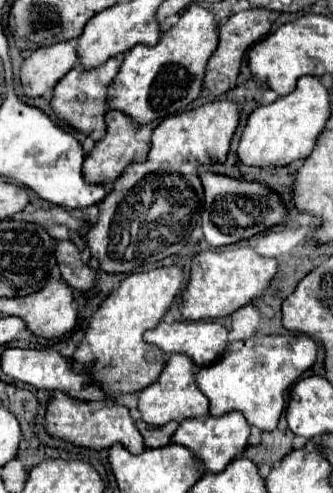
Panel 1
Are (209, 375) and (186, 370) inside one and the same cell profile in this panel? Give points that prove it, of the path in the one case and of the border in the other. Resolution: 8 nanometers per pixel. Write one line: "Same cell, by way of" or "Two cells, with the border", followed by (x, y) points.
Two cells, with the border (200, 368), (196, 374), (196, 384), (198, 385), (198, 388), (209, 398), (210, 415)

